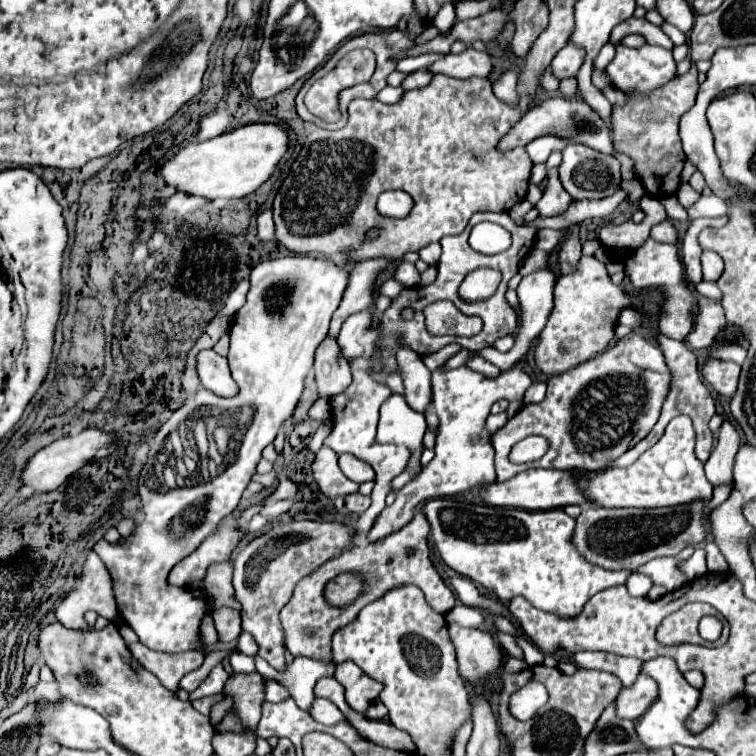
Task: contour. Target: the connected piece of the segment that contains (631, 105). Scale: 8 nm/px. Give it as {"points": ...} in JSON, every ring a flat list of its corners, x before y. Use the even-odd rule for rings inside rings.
{"points":[[692,65,690,73,674,77,670,83,652,91,650,95,628,95,628,103,624,107,614,107,612,111,614,145,618,151,636,161,636,173,650,195,672,195,680,185,680,173,686,157,678,137,678,123,680,117,694,105,698,87,696,67]]}

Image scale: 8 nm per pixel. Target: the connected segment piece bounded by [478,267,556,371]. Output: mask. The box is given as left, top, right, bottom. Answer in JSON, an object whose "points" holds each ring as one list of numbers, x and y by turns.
{"points":[[548,267,548,269,542,269,542,271,536,271,532,275,526,275,520,285,518,285,518,299,520,299,520,305,522,305,522,325,520,325,520,331,518,331,518,337,516,337,516,343,510,351,506,353,500,353,498,349,490,347,490,349,482,349,478,351,480,357,484,357,486,361,490,361,492,365,496,365,500,371,510,371,514,369,526,355,528,351,534,347,534,341,538,339,538,335,542,333,542,329,546,327,546,321,548,321,548,315,554,307,552,303,552,291,554,291,554,283,556,283,556,273]]}

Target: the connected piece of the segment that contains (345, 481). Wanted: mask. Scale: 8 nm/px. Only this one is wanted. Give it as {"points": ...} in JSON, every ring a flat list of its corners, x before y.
{"points":[[322,447,316,453,316,459,312,463,312,471,314,471,314,479,320,487,320,491,334,499,338,495,350,495,358,491,358,483,350,481,338,467,338,455,334,451,330,451,328,447]]}

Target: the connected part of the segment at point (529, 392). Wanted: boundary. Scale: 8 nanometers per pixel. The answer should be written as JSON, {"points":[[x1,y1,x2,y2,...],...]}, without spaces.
{"points":[[533,381,530,387,526,390,523,398,523,403,539,403,545,398,547,385,545,382]]}

